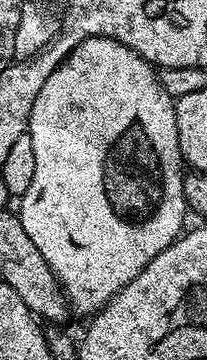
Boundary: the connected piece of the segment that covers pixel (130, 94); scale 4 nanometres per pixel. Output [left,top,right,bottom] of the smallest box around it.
[20,39,188,317]

